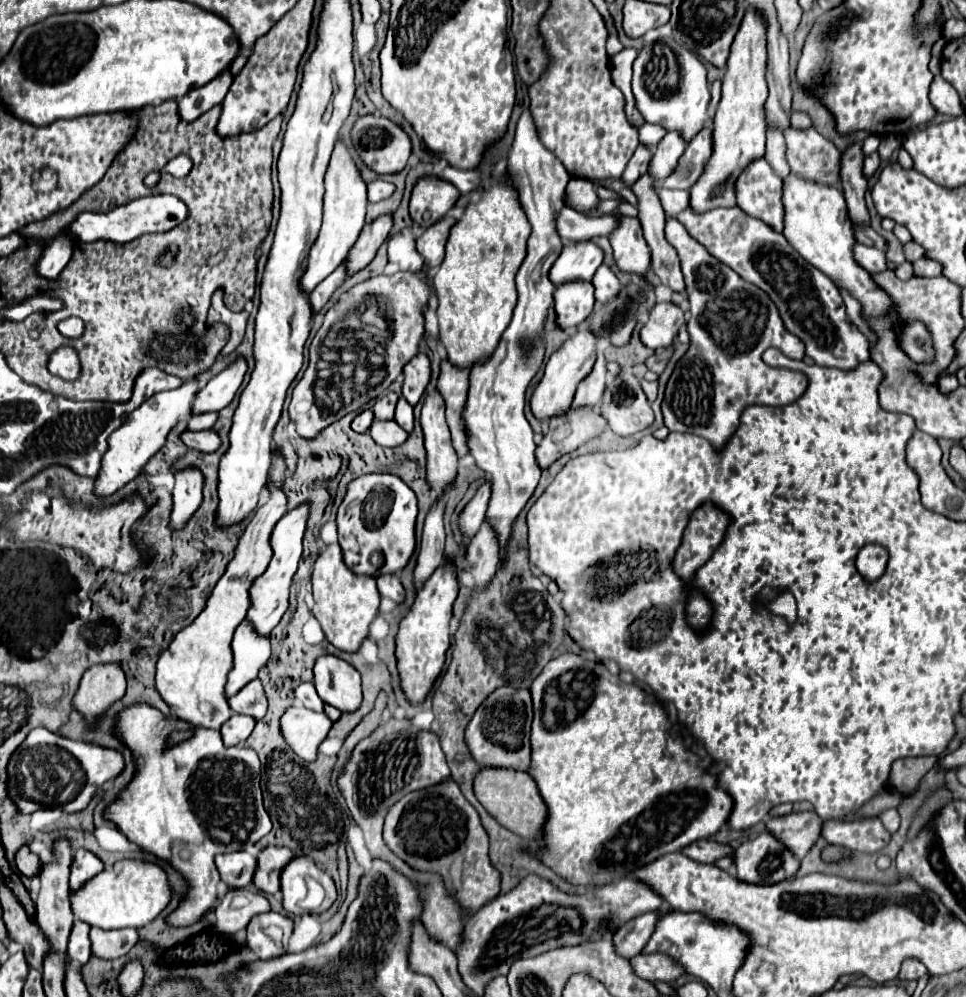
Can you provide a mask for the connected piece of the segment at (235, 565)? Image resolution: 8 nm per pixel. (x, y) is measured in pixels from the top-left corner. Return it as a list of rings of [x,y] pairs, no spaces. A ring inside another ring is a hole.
[[[273,449],[273,453],[277,453],[277,459],[267,483],[269,501],[265,505],[259,505],[251,521],[247,523],[235,547],[235,557],[227,563],[223,577],[217,581],[207,601],[207,611],[201,611],[201,615],[189,627],[179,631],[157,661],[157,691],[167,705],[177,707],[177,717],[191,725],[221,729],[221,725],[233,715],[225,697],[225,681],[229,669],[233,667],[229,641],[233,639],[233,631],[237,629],[237,625],[245,619],[245,613],[249,609],[249,589],[253,581],[267,569],[271,561],[271,531],[275,523],[287,513],[287,495],[283,493],[287,465],[277,449]]]

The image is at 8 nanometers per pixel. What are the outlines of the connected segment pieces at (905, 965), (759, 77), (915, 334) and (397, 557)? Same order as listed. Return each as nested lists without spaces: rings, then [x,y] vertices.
[[[905,959],[905,961],[901,963],[899,979],[905,979],[905,973],[907,973],[907,979],[911,981],[911,979],[919,979],[921,975],[925,975],[927,969],[925,969],[925,965],[923,965],[921,961],[917,961],[917,959]]]
[[[751,9],[745,13],[741,29],[735,35],[731,45],[731,55],[727,61],[727,69],[723,75],[721,101],[715,113],[715,129],[713,129],[713,153],[705,163],[705,169],[693,189],[689,191],[689,207],[695,213],[705,213],[717,207],[733,207],[735,203],[735,181],[751,165],[755,159],[765,155],[765,61],[767,61],[767,45],[765,45],[765,21],[757,17]]]
[[[919,321],[913,325],[905,325],[899,331],[899,341],[903,351],[913,359],[913,361],[931,361],[933,359],[933,345],[931,345],[931,335],[921,325]]]
[[[367,473],[351,481],[337,511],[339,545],[345,565],[363,575],[385,575],[401,571],[415,549],[415,493],[391,473]]]

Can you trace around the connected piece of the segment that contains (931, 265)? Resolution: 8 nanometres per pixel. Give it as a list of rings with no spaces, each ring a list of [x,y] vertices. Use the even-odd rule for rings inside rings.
[[[917,259],[913,261],[913,269],[915,269],[915,275],[919,277],[937,277],[941,275],[941,265],[937,261],[931,261],[931,259]]]

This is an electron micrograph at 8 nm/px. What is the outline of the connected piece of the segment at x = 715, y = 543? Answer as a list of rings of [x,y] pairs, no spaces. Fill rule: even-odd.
[[[711,503],[699,507],[693,513],[685,529],[683,543],[677,549],[673,561],[675,573],[683,581],[689,581],[695,575],[695,571],[713,555],[713,549],[719,547],[727,525],[729,517]]]

